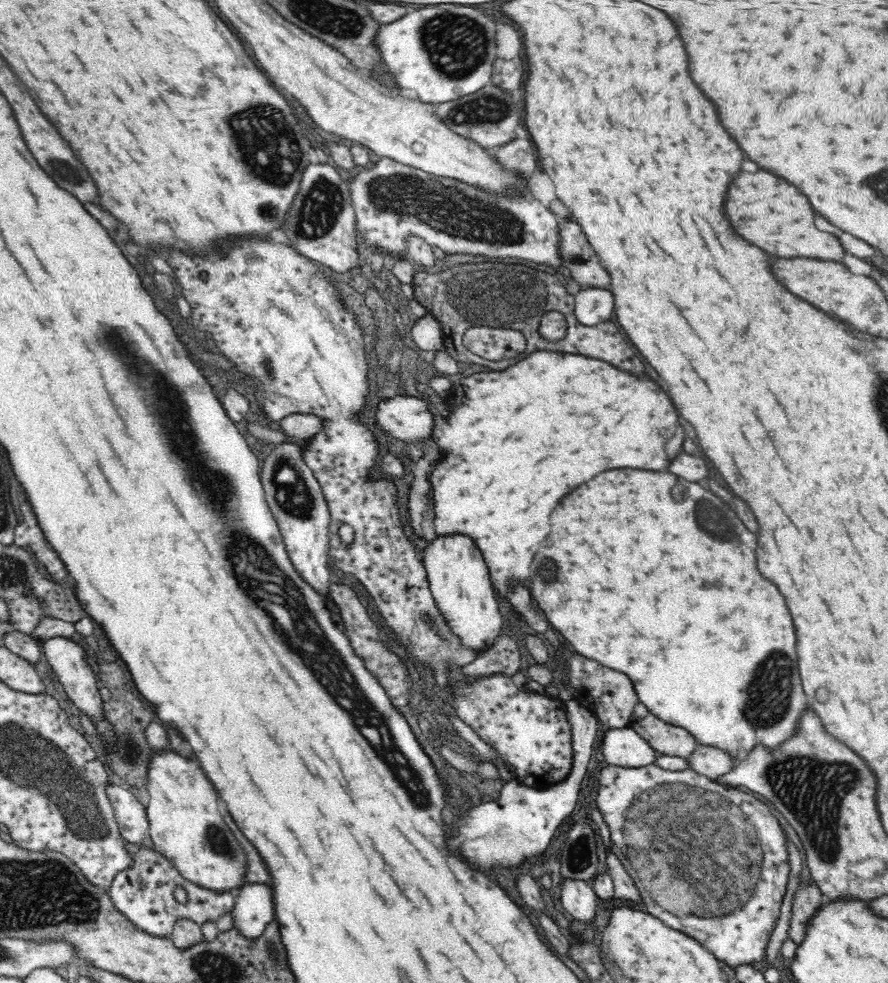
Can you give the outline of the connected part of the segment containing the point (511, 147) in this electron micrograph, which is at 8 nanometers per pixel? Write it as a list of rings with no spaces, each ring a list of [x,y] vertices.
[[[514,136],[508,142],[492,147],[490,153],[496,155],[502,165],[506,165],[510,171],[526,173],[526,177],[530,178],[532,172],[538,167],[534,147],[535,144],[530,140]]]

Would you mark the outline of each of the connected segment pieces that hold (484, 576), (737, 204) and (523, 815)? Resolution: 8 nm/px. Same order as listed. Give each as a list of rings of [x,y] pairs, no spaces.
[[[438,536],[423,553],[423,565],[434,604],[450,632],[466,650],[477,654],[490,650],[499,637],[504,620],[481,552],[472,540],[460,536]]]
[[[740,170],[734,176],[734,180],[728,184],[722,206],[732,230],[742,240],[774,256],[780,258],[806,256],[806,258],[820,258],[820,260],[840,260],[844,254],[844,248],[836,236],[814,228],[814,212],[806,196],[798,188],[794,188],[786,180],[778,180],[770,172],[760,170],[752,174]]]
[[[569,699],[563,701],[566,719],[570,725],[570,741],[572,741],[572,762],[568,776],[558,784],[546,789],[536,789],[521,784],[516,779],[505,785],[500,802],[494,800],[490,804],[482,804],[470,812],[470,816],[458,820],[460,826],[458,838],[450,840],[450,850],[460,850],[458,854],[472,862],[482,872],[488,872],[492,864],[500,866],[518,866],[524,856],[540,855],[548,848],[556,828],[562,826],[566,818],[574,812],[574,806],[580,796],[580,787],[584,781],[588,762],[592,756],[592,746],[599,721],[589,709],[578,701]]]

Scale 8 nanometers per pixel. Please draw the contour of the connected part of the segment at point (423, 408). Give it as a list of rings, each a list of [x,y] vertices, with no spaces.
[[[394,394],[388,399],[379,400],[370,414],[374,424],[400,440],[430,436],[432,412],[428,404],[420,398]]]

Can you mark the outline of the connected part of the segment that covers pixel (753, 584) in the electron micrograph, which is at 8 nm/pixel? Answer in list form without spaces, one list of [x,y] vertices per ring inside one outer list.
[[[614,468],[594,476],[594,480],[578,484],[572,492],[568,492],[550,514],[550,536],[542,542],[542,548],[536,554],[530,574],[529,593],[536,606],[546,614],[550,626],[560,632],[566,642],[580,653],[592,660],[598,660],[608,668],[623,672],[636,688],[639,702],[648,707],[648,711],[662,722],[678,726],[690,733],[698,746],[718,748],[730,755],[730,759],[738,763],[746,759],[757,747],[770,753],[778,751],[786,742],[799,734],[802,717],[811,708],[808,696],[802,690],[798,676],[798,658],[796,658],[796,638],[792,618],[784,604],[784,598],[778,590],[762,578],[756,568],[756,536],[742,526],[732,510],[728,510],[722,499],[713,493],[704,483],[688,482],[684,478],[674,476],[672,472],[652,472],[640,468]]]

